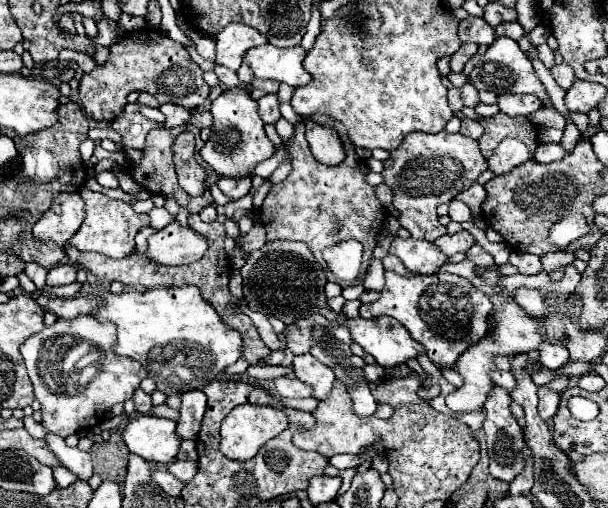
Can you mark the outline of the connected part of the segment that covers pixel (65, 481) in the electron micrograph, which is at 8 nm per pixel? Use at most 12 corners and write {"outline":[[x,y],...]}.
{"outline":[[62,466],[53,468],[57,487],[66,488],[78,479]]}

